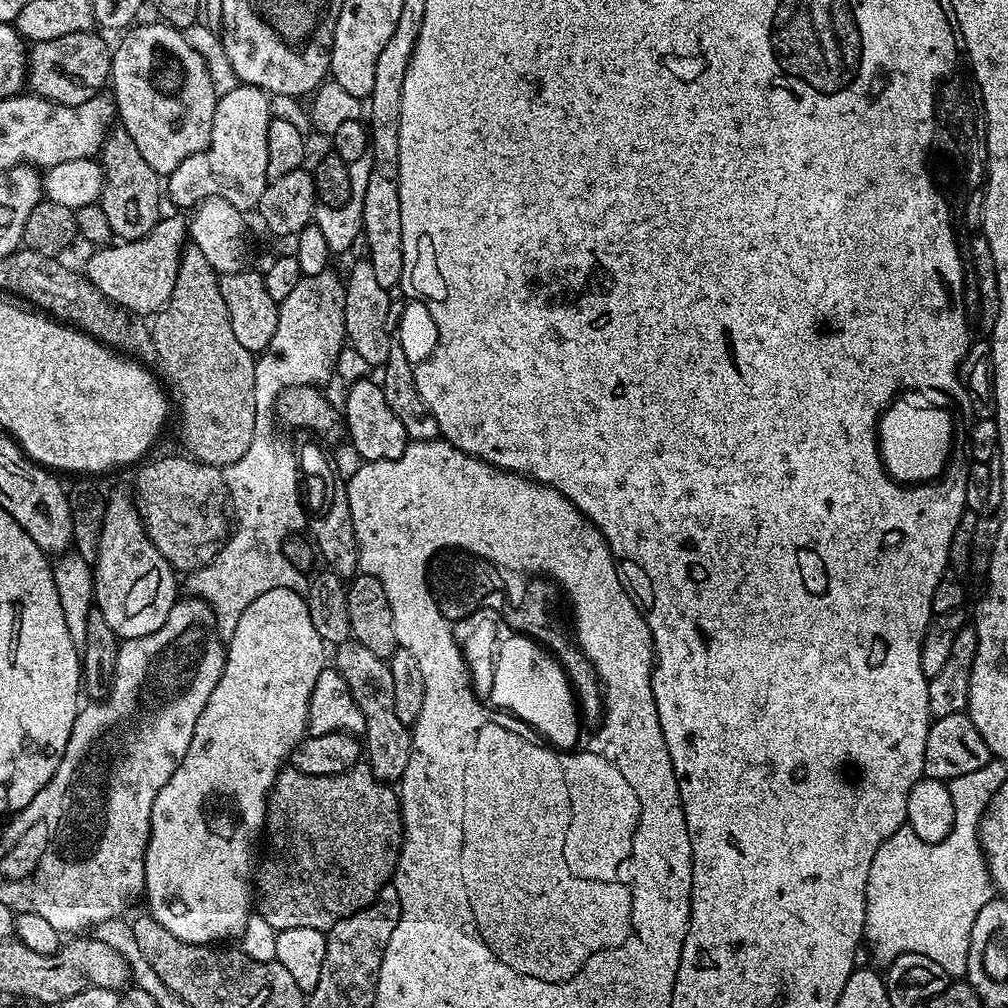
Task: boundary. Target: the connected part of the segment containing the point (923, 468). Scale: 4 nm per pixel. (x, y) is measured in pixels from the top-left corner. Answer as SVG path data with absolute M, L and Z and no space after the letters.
M900 398L885 409L877 425L878 451L892 479L909 486L937 479L947 467L952 444L952 418L942 408L920 406Z

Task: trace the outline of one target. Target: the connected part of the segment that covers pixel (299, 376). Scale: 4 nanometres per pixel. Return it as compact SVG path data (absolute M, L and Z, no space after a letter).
M329 270L313 276L301 276L294 290L286 295L278 304L278 330L274 330L274 338L270 338L267 348L256 356L254 366L254 438L250 438L250 446L246 454L238 458L238 462L229 464L223 469L224 481L228 487L230 508L234 513L234 527L221 546L220 552L204 568L197 572L187 573L188 588L193 597L205 600L216 616L216 630L221 637L227 638L234 634L234 626L238 626L238 618L242 618L242 610L254 602L266 590L275 588L292 588L301 594L307 593L310 580L301 569L295 568L290 562L286 551L286 541L291 528L305 527L306 512L300 505L300 476L296 473L296 456L286 441L280 440L276 433L278 417L276 400L287 388L297 388L303 384L323 385L323 380L332 376L336 363L340 360L340 351L346 348L344 335L344 280L336 277L335 271Z

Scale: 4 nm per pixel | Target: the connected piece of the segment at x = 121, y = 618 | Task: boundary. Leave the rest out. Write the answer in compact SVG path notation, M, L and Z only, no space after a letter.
M116 492L113 496L109 495L107 501L106 518L102 522L102 542L98 546L98 558L94 565L94 604L121 641L133 640L154 634L154 630L166 622L178 599L178 576L152 545L135 499Z

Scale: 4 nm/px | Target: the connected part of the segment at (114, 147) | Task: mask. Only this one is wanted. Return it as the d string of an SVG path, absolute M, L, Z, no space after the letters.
M121 126L109 131L98 156L105 170L104 188L98 203L109 219L112 235L121 241L140 240L146 233L152 232L153 226L161 219L162 176L150 168L134 139Z

